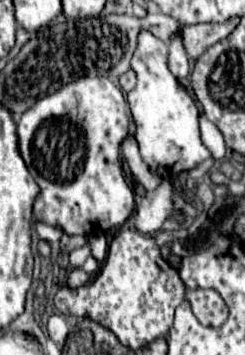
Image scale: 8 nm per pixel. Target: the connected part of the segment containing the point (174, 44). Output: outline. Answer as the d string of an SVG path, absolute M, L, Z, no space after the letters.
M179 35L173 37L173 41L169 43L169 69L179 81L187 79L187 75L191 73L189 71L189 57L183 49L183 43L181 43Z

